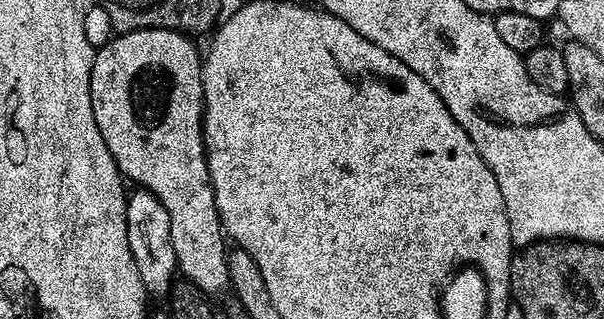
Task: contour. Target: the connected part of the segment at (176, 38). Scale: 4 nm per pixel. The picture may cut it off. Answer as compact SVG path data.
M137 29L131 33L119 33L111 36L109 43L97 50L92 63L92 75L90 76L90 94L92 95L92 115L96 115L96 127L100 127L100 135L104 135L104 143L108 143L108 151L112 151L112 157L119 173L127 182L135 181L135 186L152 191L160 203L168 211L168 219L172 219L172 243L176 247L176 259L181 276L192 282L197 289L201 289L207 295L215 295L230 283L230 263L226 245L228 238L222 228L222 220L216 207L216 195L212 191L212 179L206 162L206 148L202 138L202 63L203 54L193 45L191 38L177 29Z

